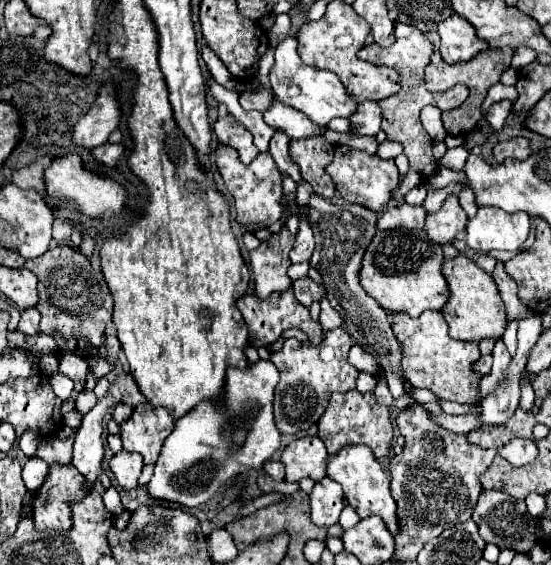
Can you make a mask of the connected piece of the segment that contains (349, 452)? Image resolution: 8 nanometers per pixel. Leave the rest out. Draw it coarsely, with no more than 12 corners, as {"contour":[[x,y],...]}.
{"contour":[[367,449],[327,461],[361,519],[379,515],[399,535],[389,473]]}

